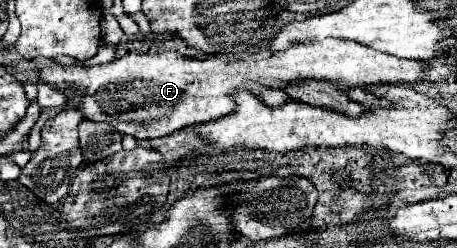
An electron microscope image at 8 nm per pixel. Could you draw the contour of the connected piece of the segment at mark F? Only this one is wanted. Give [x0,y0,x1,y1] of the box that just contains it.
[39,38,429,140]

